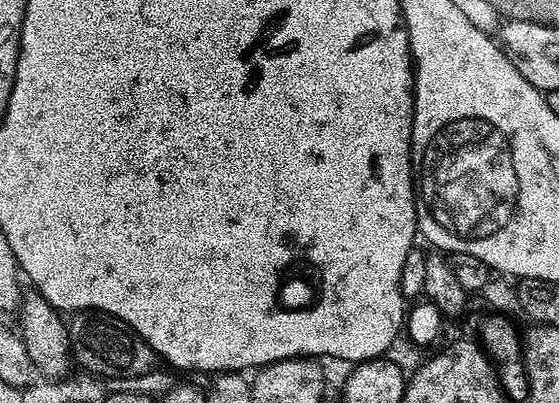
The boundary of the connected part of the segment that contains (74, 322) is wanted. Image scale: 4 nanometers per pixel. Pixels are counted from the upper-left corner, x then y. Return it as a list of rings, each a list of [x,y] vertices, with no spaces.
[[[76,311],[69,319],[71,355],[87,371],[104,375],[104,380],[141,377],[156,366],[155,350],[125,321],[104,311]]]

